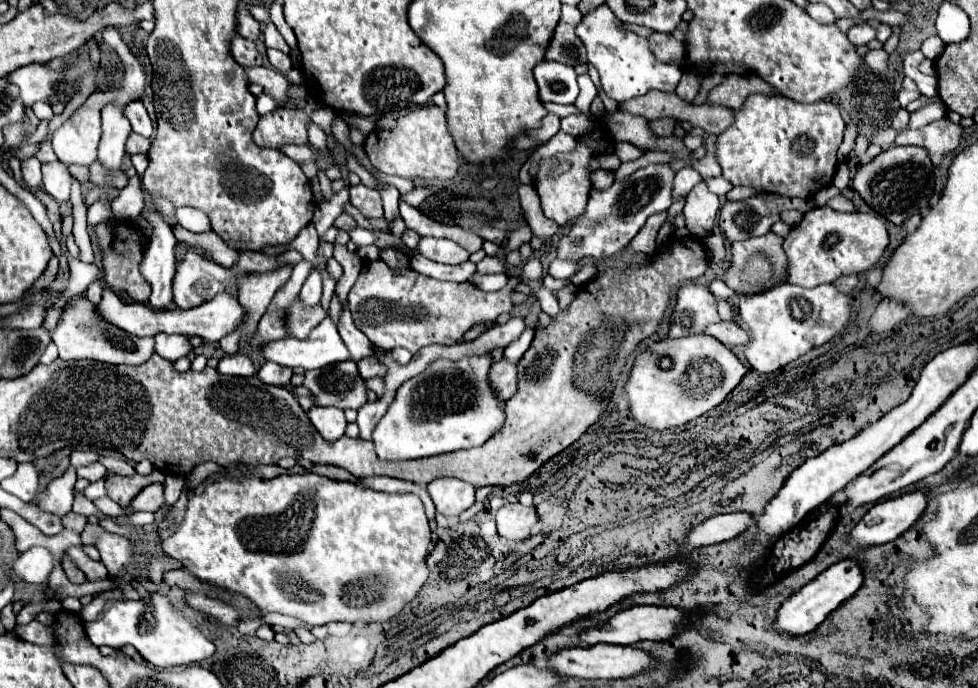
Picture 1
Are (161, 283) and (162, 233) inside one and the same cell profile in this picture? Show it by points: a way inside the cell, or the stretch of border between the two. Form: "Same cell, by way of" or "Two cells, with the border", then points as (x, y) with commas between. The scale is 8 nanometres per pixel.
Same cell, by way of (156, 272), (165, 255)

